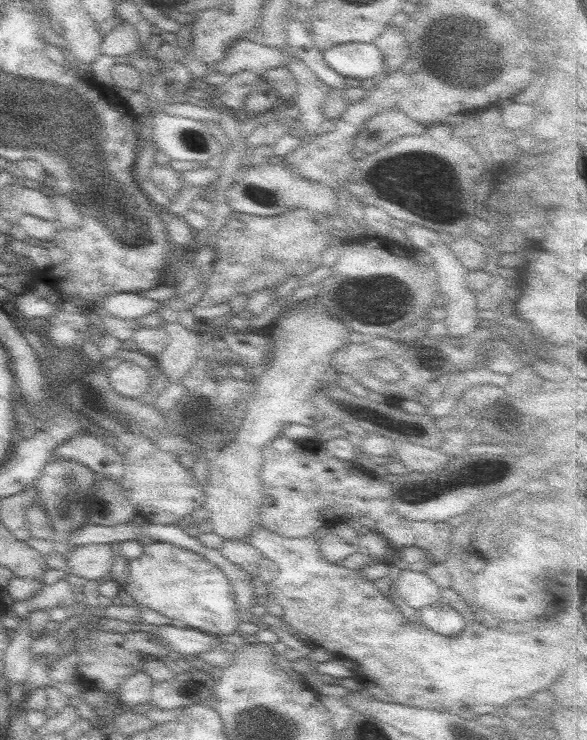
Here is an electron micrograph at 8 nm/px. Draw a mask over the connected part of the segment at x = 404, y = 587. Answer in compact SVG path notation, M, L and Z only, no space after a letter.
M401 570L397 574L397 581L393 588L401 598L416 610L441 602L443 584L430 579L426 572Z

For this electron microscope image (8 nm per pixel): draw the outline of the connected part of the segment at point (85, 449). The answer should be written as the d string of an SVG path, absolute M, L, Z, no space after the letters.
M90 430L76 433L70 440L60 444L51 459L80 462L101 478L110 478L114 482L120 482L124 474L122 456L118 454L118 450L96 434L90 434Z

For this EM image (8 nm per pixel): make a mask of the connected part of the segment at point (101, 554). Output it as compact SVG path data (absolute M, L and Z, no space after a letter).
M112 543L87 544L78 546L66 563L72 574L86 580L102 581L110 577L115 561L116 552L112 550Z

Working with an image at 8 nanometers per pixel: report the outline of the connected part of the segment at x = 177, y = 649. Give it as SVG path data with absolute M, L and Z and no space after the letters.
M170 624L161 626L158 631L161 642L164 642L176 655L186 656L200 655L221 644L216 638L212 638L206 632L194 630L194 628L174 628Z

